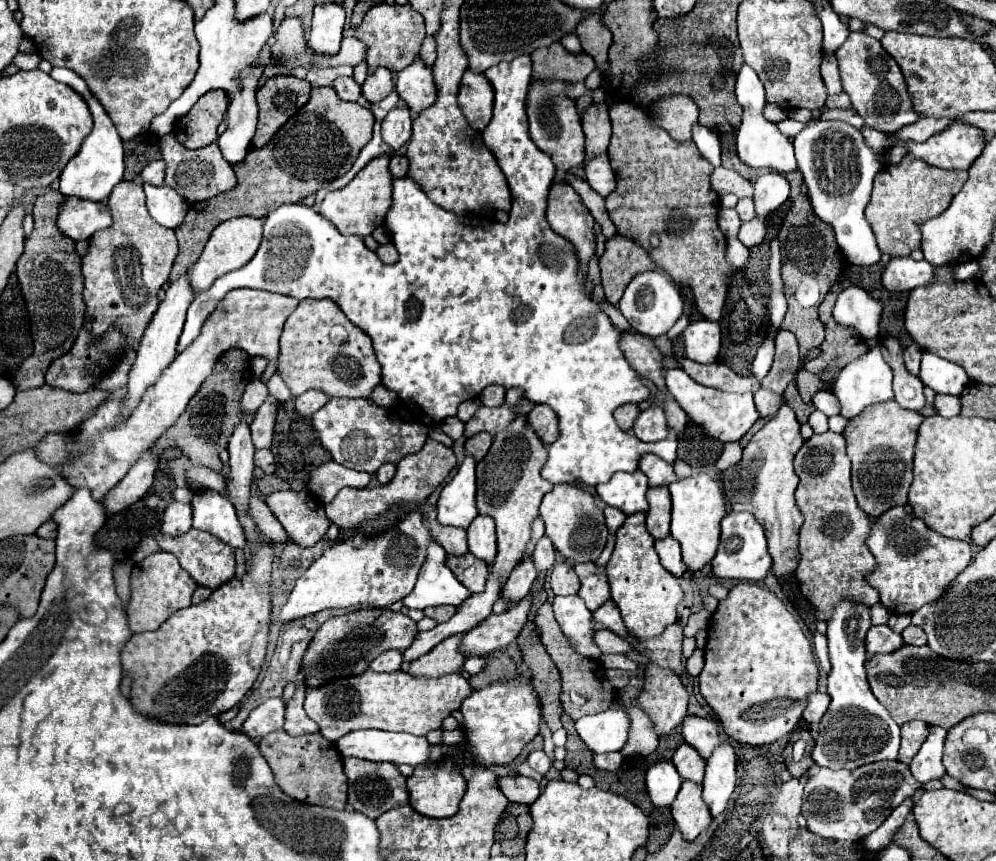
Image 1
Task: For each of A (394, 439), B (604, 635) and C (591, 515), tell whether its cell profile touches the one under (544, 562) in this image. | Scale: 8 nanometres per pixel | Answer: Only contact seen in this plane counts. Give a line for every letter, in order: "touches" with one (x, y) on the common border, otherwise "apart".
A: apart
B: apart
C: touches (552, 544)

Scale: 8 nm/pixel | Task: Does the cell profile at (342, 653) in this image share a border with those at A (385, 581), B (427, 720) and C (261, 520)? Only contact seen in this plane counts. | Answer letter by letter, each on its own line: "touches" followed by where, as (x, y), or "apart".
A: touches (370, 606)
B: touches (336, 678)
C: apart

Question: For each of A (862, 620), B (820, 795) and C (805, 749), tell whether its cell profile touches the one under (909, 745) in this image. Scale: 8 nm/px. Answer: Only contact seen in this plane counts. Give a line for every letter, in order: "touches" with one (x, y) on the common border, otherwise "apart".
A: touches (899, 742)
B: touches (902, 762)
C: apart

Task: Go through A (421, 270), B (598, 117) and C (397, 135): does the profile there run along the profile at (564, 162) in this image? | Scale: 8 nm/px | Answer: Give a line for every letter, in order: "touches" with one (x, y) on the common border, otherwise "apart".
A: touches (532, 139)
B: touches (584, 139)
C: apart

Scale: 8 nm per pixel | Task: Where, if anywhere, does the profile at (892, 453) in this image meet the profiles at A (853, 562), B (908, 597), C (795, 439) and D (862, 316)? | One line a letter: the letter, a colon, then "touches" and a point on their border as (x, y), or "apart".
A: touches (851, 479)
B: touches (889, 508)
C: apart
D: apart

